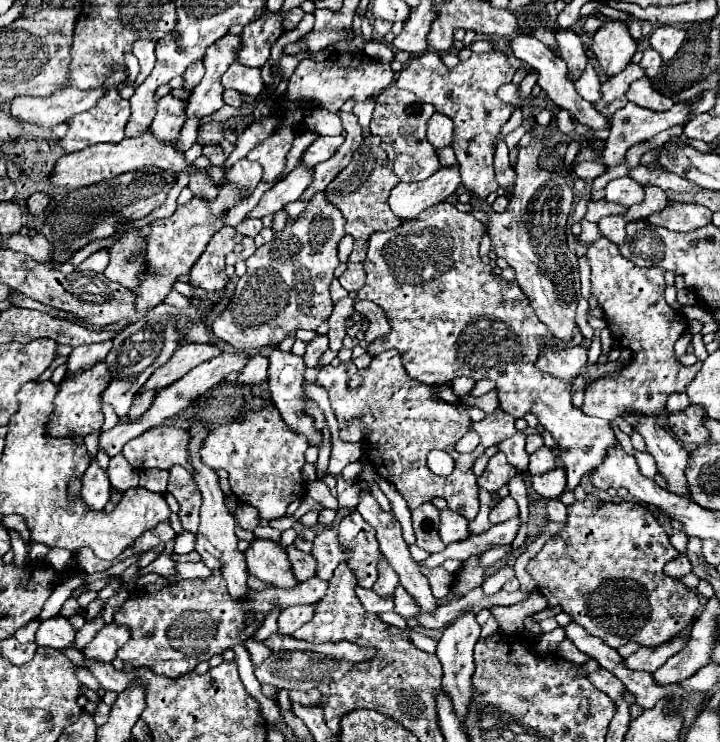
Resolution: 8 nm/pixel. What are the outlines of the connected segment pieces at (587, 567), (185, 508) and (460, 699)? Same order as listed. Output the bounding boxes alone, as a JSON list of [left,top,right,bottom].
[[526,494,700,648],[168,466,200,533],[436,612,480,720]]

